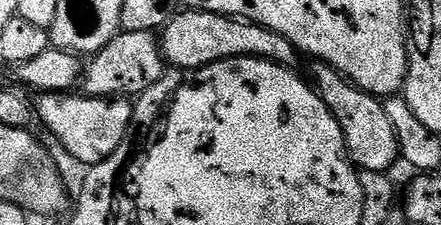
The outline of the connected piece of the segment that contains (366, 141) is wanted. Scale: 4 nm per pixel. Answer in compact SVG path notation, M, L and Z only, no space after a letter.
M312 60L307 63L307 81L313 90L330 108L334 120L338 120L338 128L342 128L344 146L348 157L357 171L382 172L388 174L391 166L400 158L400 145L394 124L390 124L390 116L386 116L384 102L375 94L359 90L348 79L343 78L332 66L322 61Z

